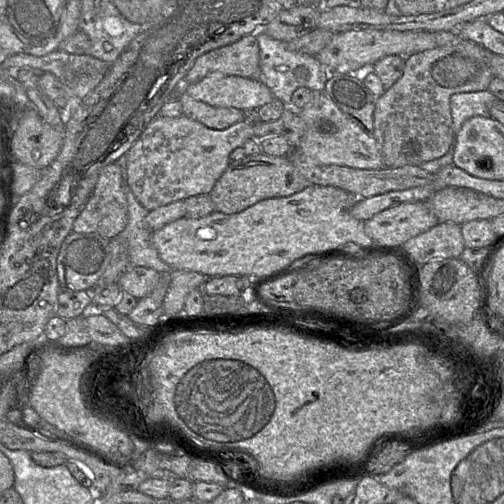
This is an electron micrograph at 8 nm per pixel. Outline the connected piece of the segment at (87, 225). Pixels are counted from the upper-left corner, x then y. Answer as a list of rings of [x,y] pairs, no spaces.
[[[117,164],[105,166],[85,207],[75,219],[72,232],[96,233],[106,239],[116,237],[126,227],[128,203],[122,190]]]

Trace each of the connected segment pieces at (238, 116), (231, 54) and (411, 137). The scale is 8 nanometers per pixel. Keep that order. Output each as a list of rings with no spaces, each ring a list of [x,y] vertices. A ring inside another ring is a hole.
[[[187,92],[179,97],[183,115],[206,127],[223,130],[243,120],[243,110],[234,107],[215,107],[191,97]]]
[[[245,35],[229,45],[202,54],[184,78],[187,84],[192,84],[212,72],[258,79],[259,45],[256,36]]]
[[[467,40],[454,46],[428,49],[405,57],[402,76],[376,100],[373,136],[378,142],[385,167],[420,165],[444,156],[454,141],[450,97],[456,93],[488,90],[494,75],[487,63],[487,51]]]

